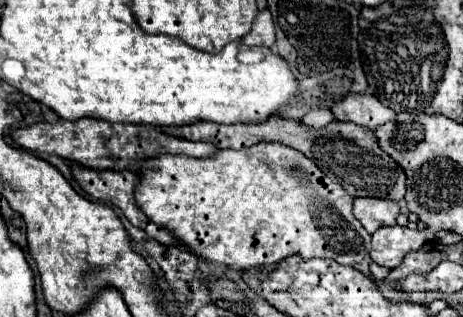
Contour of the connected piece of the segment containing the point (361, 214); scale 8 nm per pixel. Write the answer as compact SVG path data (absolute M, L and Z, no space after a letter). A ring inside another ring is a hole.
M356 198L354 212L356 212L356 218L362 222L362 226L370 234L374 234L380 226L394 226L396 224L396 218L400 214L400 206L394 200Z

